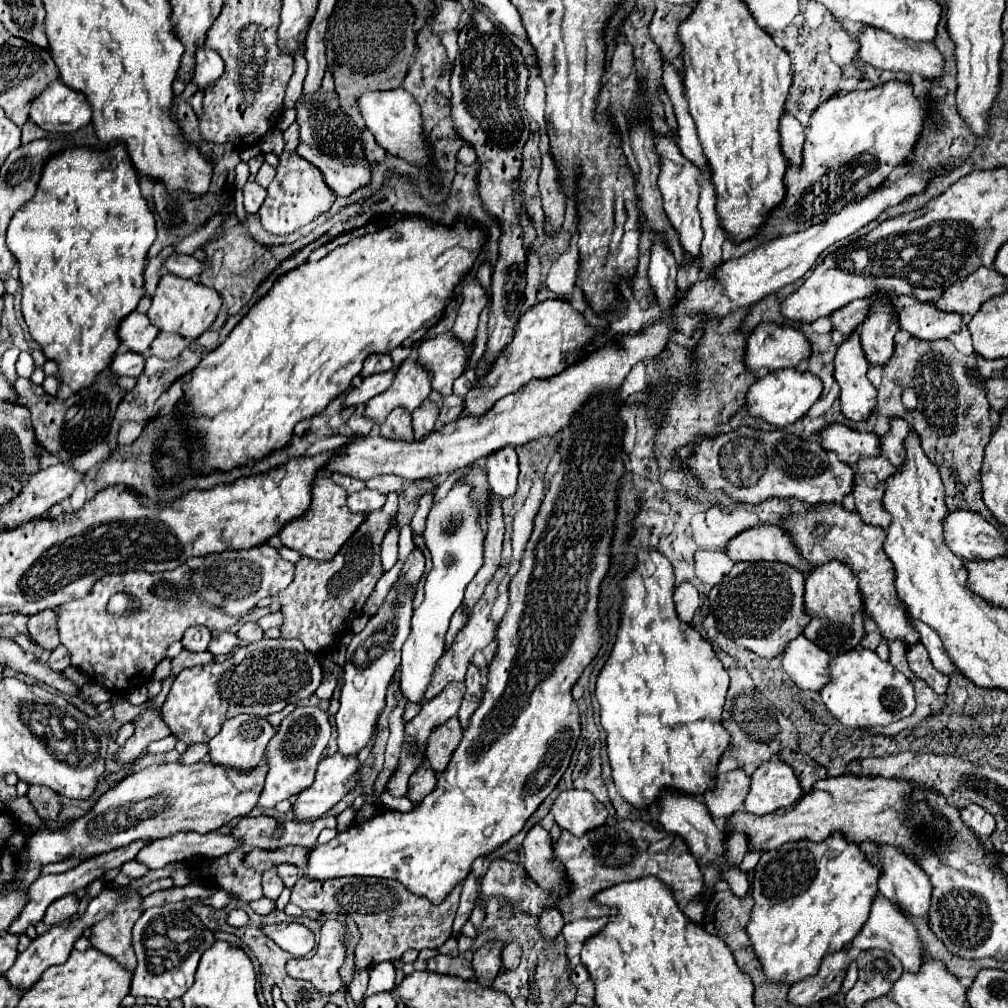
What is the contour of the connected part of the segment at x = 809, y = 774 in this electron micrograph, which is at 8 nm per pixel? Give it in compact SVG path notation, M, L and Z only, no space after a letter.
M784 749L784 751L778 753L778 757L780 757L782 761L786 761L786 763L796 771L796 777L798 777L800 787L802 787L804 793L808 793L818 779L828 777L828 775L826 775L826 767L818 765L812 757L804 755L804 753L802 753L802 757L800 757L800 751L788 751L788 749Z

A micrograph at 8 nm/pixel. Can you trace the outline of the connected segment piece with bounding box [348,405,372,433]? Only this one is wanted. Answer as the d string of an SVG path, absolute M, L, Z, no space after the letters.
M360 405L360 415L350 415L348 427L350 427L354 433L370 433L370 431L372 431L372 421L368 421L368 419L364 417L364 405Z

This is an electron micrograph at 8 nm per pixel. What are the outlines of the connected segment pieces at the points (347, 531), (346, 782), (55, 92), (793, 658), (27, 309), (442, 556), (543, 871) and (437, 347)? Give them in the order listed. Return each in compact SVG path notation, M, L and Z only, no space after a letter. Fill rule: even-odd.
M318 473L312 483L312 503L308 511L284 525L278 533L282 545L298 551L300 555L308 555L310 559L332 559L334 553L344 545L344 541L358 529L358 525L364 521L366 515L356 515L346 507L346 493L332 483L328 473Z
M336 753L318 763L314 783L300 791L296 803L292 805L294 819L318 819L328 809L332 809L354 785L358 779L360 763L356 757L344 757Z
M54 81L32 103L30 119L48 133L72 133L92 123L92 105L84 93Z
M804 635L792 639L782 653L784 671L800 689L810 689L810 691L820 691L820 685L828 683L828 661L830 661L830 655L824 649L820 649L816 643L808 641Z
M114 145L114 147L104 147L104 149L90 149L90 147L74 147L74 149L64 149L56 155L52 155L44 169L42 169L42 177L38 181L36 193L34 197L16 211L16 215L12 217L10 225L8 225L8 235L6 235L6 245L12 251L12 255L18 259L18 267L20 267L20 283L22 283L22 313L24 313L24 321L30 329L30 335L34 337L34 341L38 341L42 345L42 351L48 359L54 359L60 367L60 381L68 383L72 391L76 389L84 389L84 385L90 385L92 381L96 381L96 375L106 371L120 341L116 335L118 323L122 317L126 317L128 313L132 313L144 293L142 285L142 271L146 265L146 253L150 249L150 245L156 239L156 227L154 227L154 215L146 203L146 199L140 193L138 187L138 173L130 161L128 149L124 145Z
M454 485L440 503L432 505L426 521L424 543L432 557L432 571L426 577L424 603L412 615L412 631L402 647L400 663L400 691L410 703L420 705L424 701L424 691L430 685L436 661L444 653L444 633L450 617L462 605L464 589L484 561L482 541L484 529L478 523L478 509L470 501L470 485Z
M536 823L522 843L522 861L528 871L528 875L534 881L540 881L540 887L554 893L554 897L560 895L560 885L564 883L564 871L560 865L552 865L552 839L550 833Z
M446 333L422 341L422 349L418 349L416 363L430 371L432 389L446 397L452 393L454 379L464 373L470 353L472 347L464 347L460 341L456 341L452 333Z

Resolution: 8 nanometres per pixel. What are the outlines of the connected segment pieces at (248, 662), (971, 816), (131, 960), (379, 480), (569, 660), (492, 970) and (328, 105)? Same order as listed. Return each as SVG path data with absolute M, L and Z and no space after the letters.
M260 639L240 647L222 663L180 671L162 707L162 719L178 739L186 743L208 743L224 721L240 713L268 717L270 713L282 711L288 703L308 699L320 681L320 661L300 639Z
M966 805L964 809L960 809L960 819L966 823L966 827L970 827L976 837L980 839L988 839L996 827L994 817L982 809L980 805Z
M132 893L132 897L128 897L128 905L120 905L120 909L114 909L104 921L92 927L92 937L90 937L92 947L116 959L130 973L134 973L136 969L136 957L132 949L130 931L134 927L134 921L140 919L142 915L140 901L142 897Z
M380 475L380 477L372 477L366 481L366 487L368 489L376 489L380 493L390 493L390 491L400 491L404 485L404 479L402 477L396 477L396 475Z
M608 393L608 397L596 397L596 401L590 401L570 423L570 431L572 431L572 439L564 439L562 441L562 457L564 463L568 467L560 467L558 473L550 479L548 485L548 493L544 495L542 507L534 519L534 531L532 537L526 545L526 551L522 555L520 561L520 571L516 573L516 577L510 581L510 603L506 609L506 615L502 617L500 625L498 625L498 651L496 651L496 659L490 663L490 671L488 671L488 685L484 687L484 697L480 707L476 709L476 713L470 717L470 725L464 731L464 737L460 741L460 745L456 747L448 769L440 775L436 789L410 813L400 813L400 811L392 811L392 813L380 813L380 817L372 817L368 821L362 823L360 827L348 827L346 831L338 833L330 843L326 845L318 845L308 853L308 861L304 865L304 875L308 879L316 879L316 881L324 881L324 879L334 879L334 877L348 877L348 875L356 875L356 877L388 877L388 879L400 879L404 881L404 885L408 885L408 889L412 889L412 893L422 893L424 897L428 897L430 901L444 901L444 897L452 891L454 885L458 885L472 869L472 863L476 857L490 853L492 849L500 847L504 841L508 841L512 835L516 835L526 819L538 809L538 805L550 795L550 791L556 787L556 783L560 781L560 777L564 775L564 771L568 769L572 751L576 747L576 741L580 737L580 717L578 717L578 705L574 703L570 689L572 685L578 681L580 673L586 669L586 665L596 657L602 637L598 631L598 615L596 615L596 605L598 605L598 587L600 581L604 579L608 565L610 565L610 539L612 539L612 529L614 529L614 515L616 515L616 487L618 487L618 479L624 473L624 463L622 463L622 419L618 419L618 405L614 405L616 393Z
M484 945L482 949L478 949L476 953L474 953L474 961L472 961L472 969L474 969L474 973L476 973L476 981L482 985L482 987L488 987L494 979L496 979L496 975L498 975L498 971L500 971L500 967L502 967L502 961L500 961L500 951L502 951L502 945Z
M324 91L318 93L312 103L308 103L304 97L296 103L298 115L296 121L300 125L300 145L298 155L316 165L322 173L330 189L334 189L338 195L350 195L360 185L366 185L370 181L370 169L368 161L362 153L360 145L360 129L354 127L344 113L340 113L336 95L326 95Z

